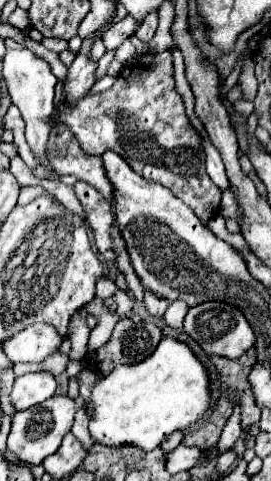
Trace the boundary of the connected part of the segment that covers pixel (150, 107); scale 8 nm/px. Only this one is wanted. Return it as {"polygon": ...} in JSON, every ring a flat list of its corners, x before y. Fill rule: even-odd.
{"polygon":[[169,52,139,56,123,68,109,90,85,96,73,108,61,104,53,118,71,128,85,154,101,156,105,150,119,152,139,176,169,188,201,222,207,224,217,214,221,190,205,174,201,142,197,142,197,134,193,134,187,122,183,100,175,90,173,58]]}

